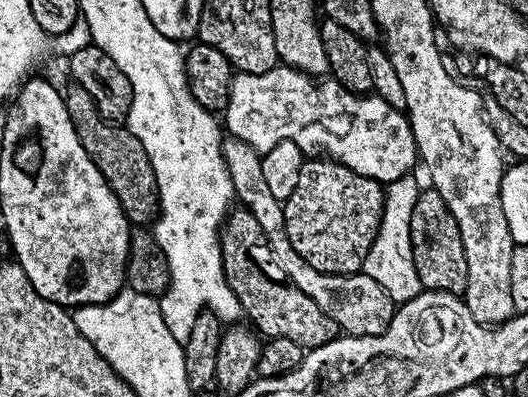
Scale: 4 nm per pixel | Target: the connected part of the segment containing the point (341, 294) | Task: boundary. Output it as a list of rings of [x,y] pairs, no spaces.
[[[228,134],[223,141],[223,159],[227,162],[227,172],[233,181],[235,199],[257,219],[261,229],[267,234],[268,247],[273,259],[287,274],[288,280],[305,293],[336,322],[338,330],[348,335],[380,335],[385,333],[389,321],[395,316],[396,303],[389,293],[373,281],[373,277],[362,273],[354,275],[323,275],[309,261],[305,261],[293,249],[285,229],[285,213],[283,203],[273,193],[265,182],[265,173],[261,173],[263,164],[260,152],[254,151],[245,141],[233,134]]]

